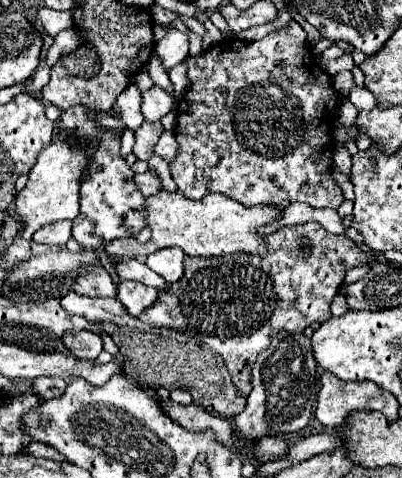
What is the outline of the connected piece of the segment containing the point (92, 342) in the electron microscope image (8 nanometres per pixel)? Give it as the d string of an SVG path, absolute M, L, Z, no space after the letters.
M68 331L62 335L62 343L66 349L78 359L94 361L102 351L102 337L94 331Z

